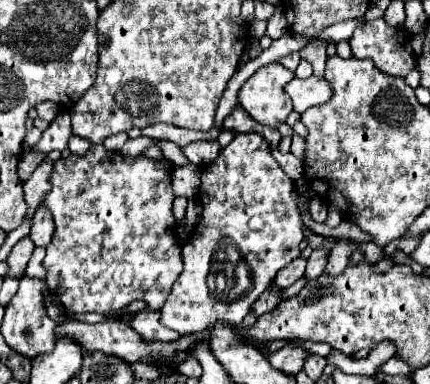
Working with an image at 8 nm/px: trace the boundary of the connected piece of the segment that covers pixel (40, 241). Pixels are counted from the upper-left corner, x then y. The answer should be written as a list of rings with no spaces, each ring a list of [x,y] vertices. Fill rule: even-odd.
[[[39,207],[33,217],[33,227],[29,237],[37,247],[47,247],[47,243],[53,237],[53,231],[55,231],[55,225],[51,219],[51,211],[47,211],[47,207]]]

